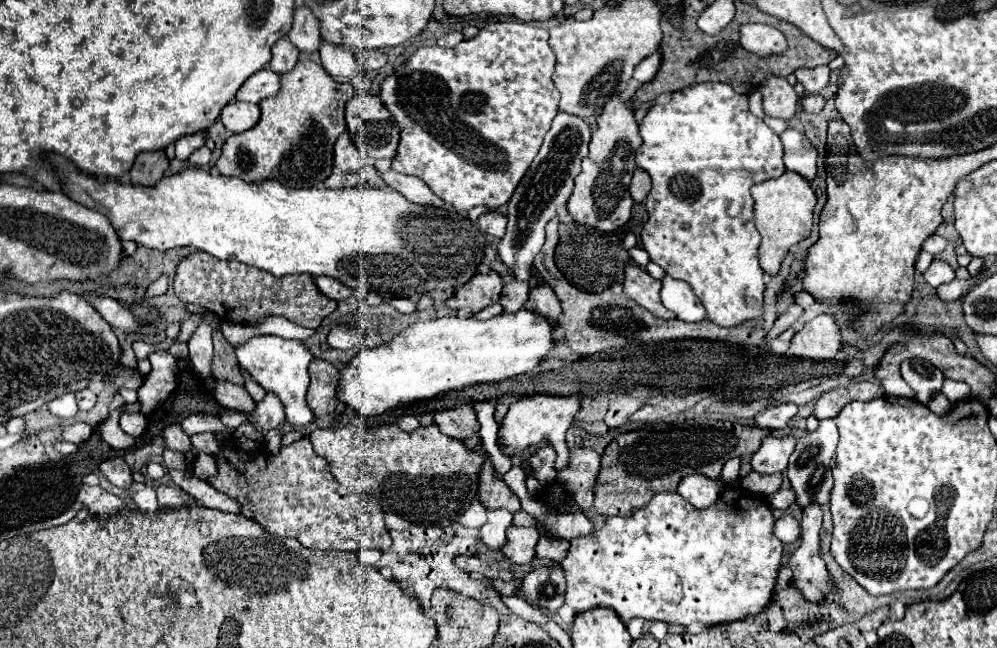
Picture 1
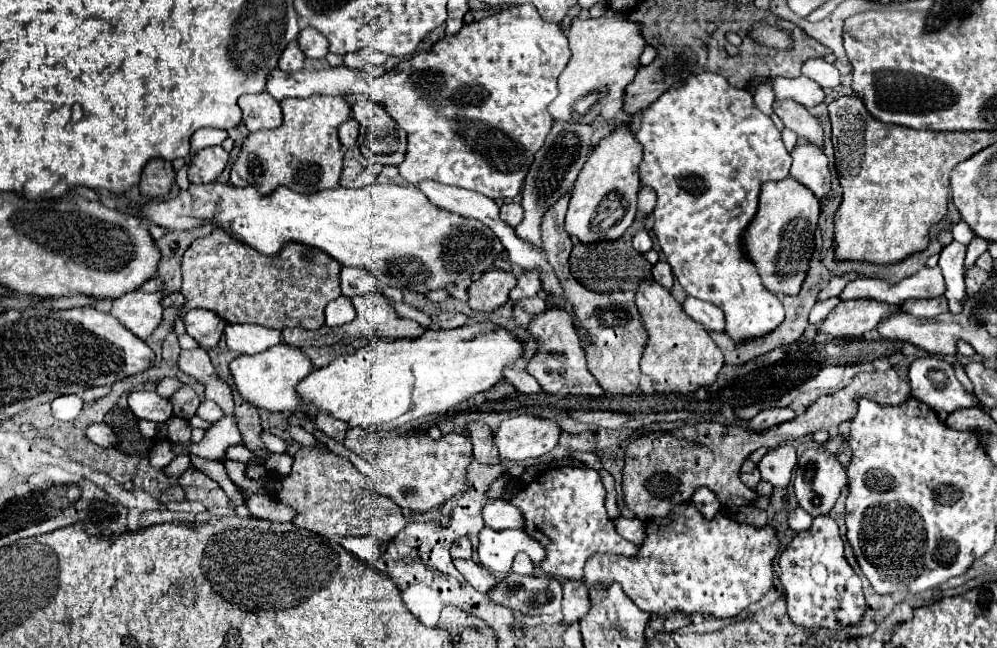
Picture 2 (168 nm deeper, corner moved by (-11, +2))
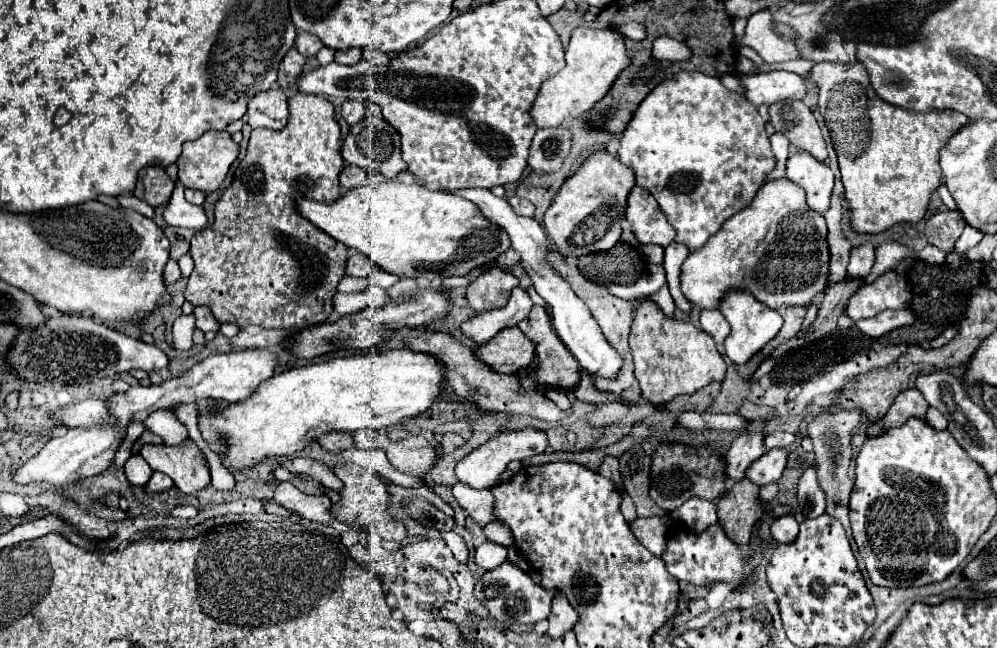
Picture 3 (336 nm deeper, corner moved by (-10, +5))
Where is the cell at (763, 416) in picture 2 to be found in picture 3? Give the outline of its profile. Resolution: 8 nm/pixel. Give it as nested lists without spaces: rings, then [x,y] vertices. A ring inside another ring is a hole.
[[[754,420],[748,424],[746,432],[734,438],[730,450],[724,454],[724,478],[730,482],[740,482],[744,478],[744,470],[766,452],[762,428],[766,420]]]

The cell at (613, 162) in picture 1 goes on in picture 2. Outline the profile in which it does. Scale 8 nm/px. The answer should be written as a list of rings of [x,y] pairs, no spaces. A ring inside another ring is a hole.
[[[629,125],[613,129],[599,141],[589,161],[583,165],[569,201],[565,229],[571,237],[577,237],[581,243],[595,243],[619,239],[627,231],[637,213],[637,191],[641,187],[637,167],[641,161],[641,151],[643,147],[639,141],[635,141],[635,133],[629,129]]]

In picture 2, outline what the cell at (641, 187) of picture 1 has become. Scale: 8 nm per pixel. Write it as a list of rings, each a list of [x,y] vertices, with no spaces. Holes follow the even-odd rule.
[[[641,185],[639,189],[639,203],[637,203],[637,209],[641,213],[651,213],[653,207],[655,207],[655,191],[649,187],[649,185]]]

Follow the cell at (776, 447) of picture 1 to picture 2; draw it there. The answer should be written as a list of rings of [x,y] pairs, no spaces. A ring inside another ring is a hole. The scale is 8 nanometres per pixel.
[[[785,443],[785,445],[779,445],[777,449],[769,449],[757,467],[761,471],[761,479],[769,481],[775,487],[787,487],[795,465],[797,465],[795,447]]]

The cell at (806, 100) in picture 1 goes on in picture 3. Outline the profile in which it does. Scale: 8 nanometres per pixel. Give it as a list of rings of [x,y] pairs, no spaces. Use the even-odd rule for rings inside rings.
[[[772,70],[762,74],[734,74],[744,86],[744,98],[754,104],[774,104],[778,100],[802,100],[806,96],[806,82],[802,76],[786,70]]]

